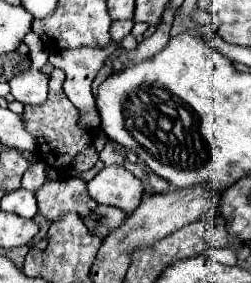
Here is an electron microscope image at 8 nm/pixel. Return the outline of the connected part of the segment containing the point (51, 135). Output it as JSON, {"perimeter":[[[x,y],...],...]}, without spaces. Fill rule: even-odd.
{"perimeter":[[[55,68],[49,80],[47,102],[41,106],[25,106],[25,112],[23,112],[25,126],[35,136],[43,160],[55,170],[67,170],[71,166],[71,158],[75,158],[77,152],[81,152],[91,142],[91,136],[85,134],[81,128],[77,128],[77,108],[65,96],[63,80],[65,80],[63,70]]]}

